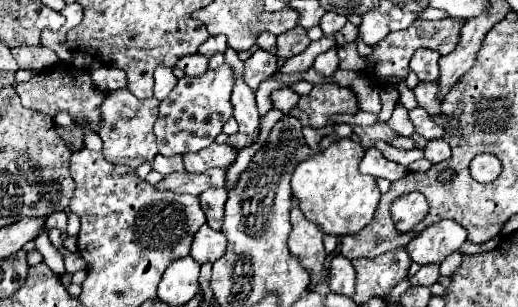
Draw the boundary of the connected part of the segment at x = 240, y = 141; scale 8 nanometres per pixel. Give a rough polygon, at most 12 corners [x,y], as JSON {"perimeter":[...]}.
{"perimeter":[[235,132],[227,138],[231,148],[243,150],[253,144],[251,136]]}

